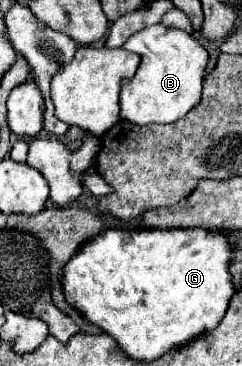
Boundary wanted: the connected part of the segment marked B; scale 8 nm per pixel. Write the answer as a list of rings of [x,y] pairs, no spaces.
[[[162,23],[148,25],[134,33],[124,45],[130,53],[140,57],[138,73],[122,81],[120,117],[136,125],[174,123],[200,103],[202,79],[208,63],[206,49],[182,29],[170,29]]]

